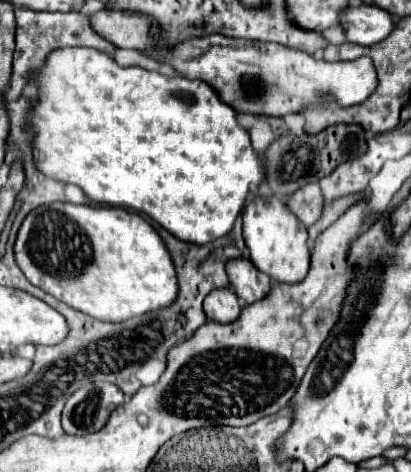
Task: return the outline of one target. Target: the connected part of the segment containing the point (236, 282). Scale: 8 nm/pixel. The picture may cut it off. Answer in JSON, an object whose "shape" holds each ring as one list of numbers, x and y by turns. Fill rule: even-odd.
{"shape":[[233,257,227,261,227,275,235,287,235,295,245,303,263,299,271,289,271,279,261,273,247,257]]}

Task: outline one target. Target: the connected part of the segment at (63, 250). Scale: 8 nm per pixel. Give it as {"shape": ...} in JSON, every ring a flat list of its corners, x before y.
{"shape":[[73,203,41,205,21,223,13,253,19,269,33,285,99,321,119,323,147,311,167,307,177,297,177,273,167,247,143,217,123,207]]}

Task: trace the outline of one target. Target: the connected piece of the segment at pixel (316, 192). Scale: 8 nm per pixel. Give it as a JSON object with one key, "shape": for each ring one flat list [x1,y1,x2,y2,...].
{"shape":[[311,183,297,189,287,201,287,205,303,221,303,225,307,227,313,225,321,217,321,209,323,209,323,197,321,197,319,185]]}

